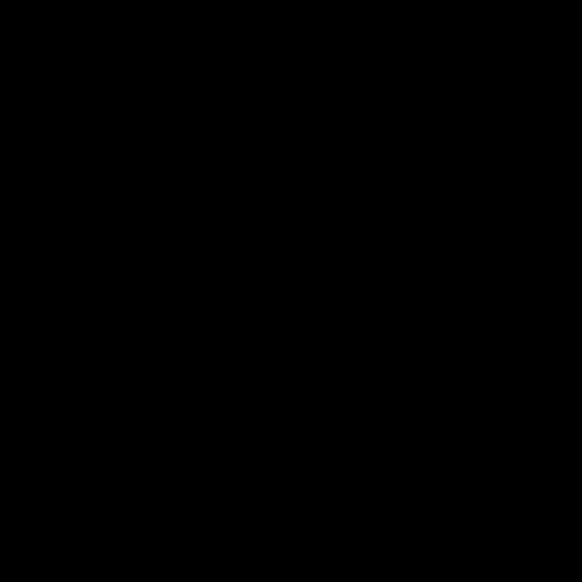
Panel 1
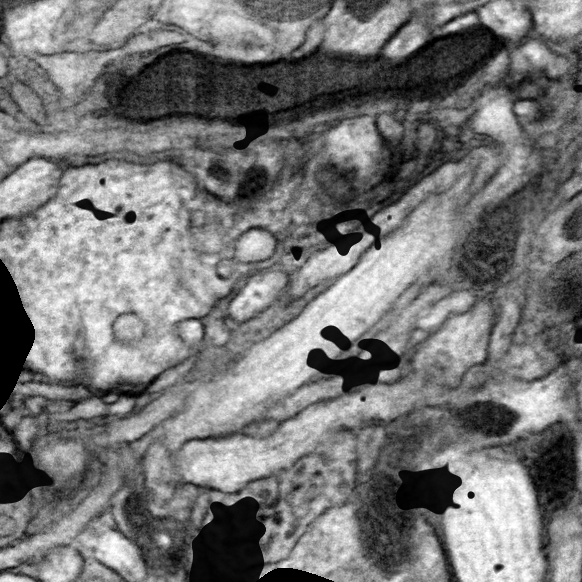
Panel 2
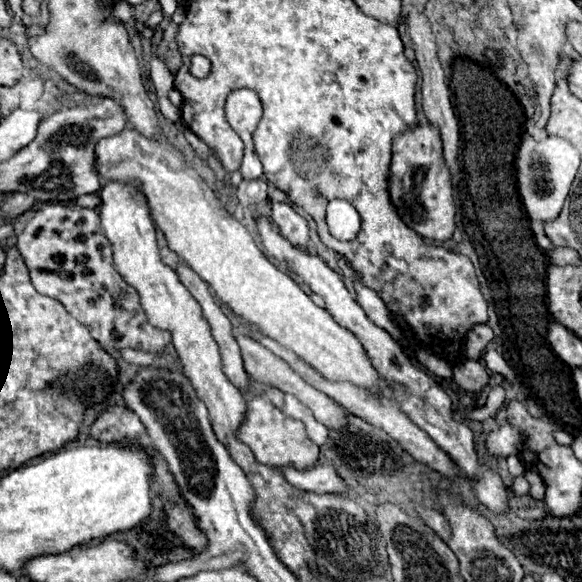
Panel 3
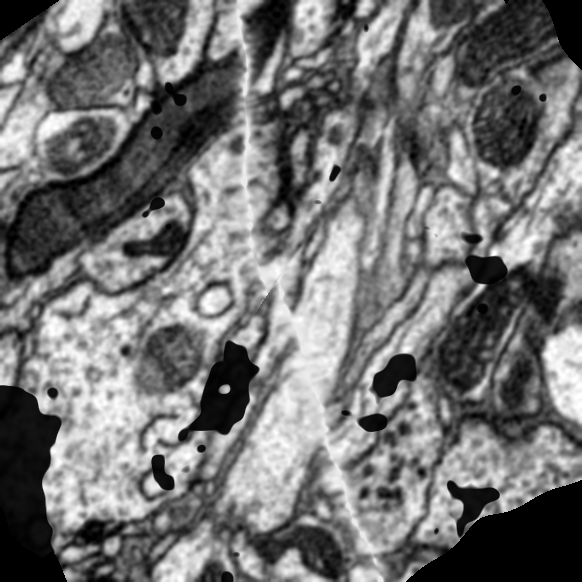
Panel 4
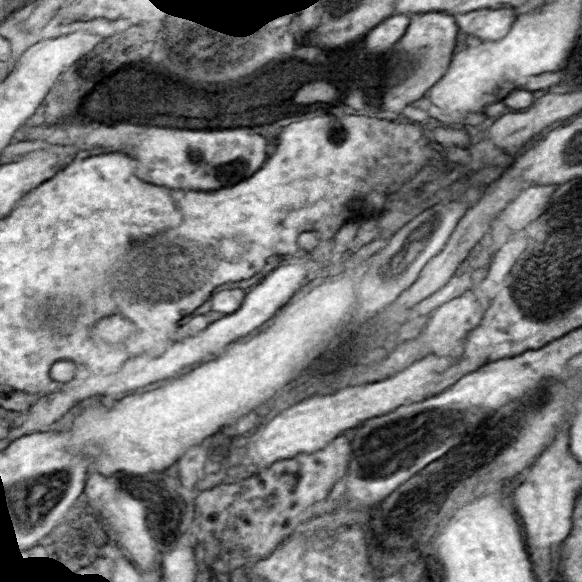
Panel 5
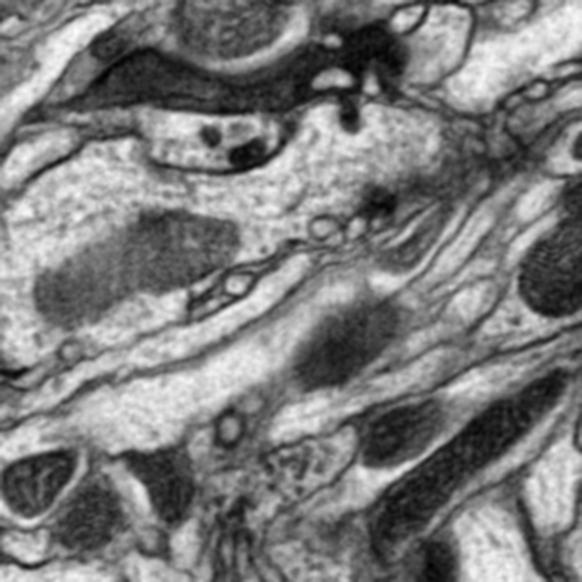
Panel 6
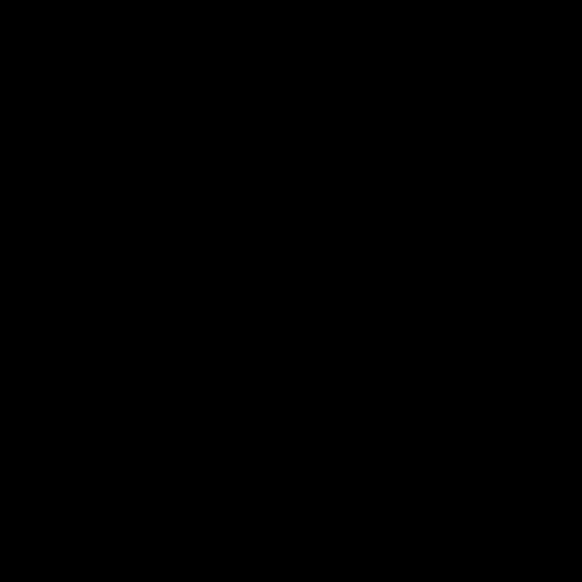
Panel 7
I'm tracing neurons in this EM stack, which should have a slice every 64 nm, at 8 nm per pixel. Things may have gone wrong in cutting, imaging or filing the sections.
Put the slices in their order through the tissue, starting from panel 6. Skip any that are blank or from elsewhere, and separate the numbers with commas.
6, 5, 4, 3, 2

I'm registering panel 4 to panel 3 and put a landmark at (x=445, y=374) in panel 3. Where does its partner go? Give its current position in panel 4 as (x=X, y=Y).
(x=300, y=127)

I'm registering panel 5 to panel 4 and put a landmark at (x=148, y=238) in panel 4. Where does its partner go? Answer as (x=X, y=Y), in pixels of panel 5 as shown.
(x=213, y=160)

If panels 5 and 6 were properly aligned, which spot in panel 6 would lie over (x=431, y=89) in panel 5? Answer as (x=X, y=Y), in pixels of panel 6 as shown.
(x=447, y=78)

